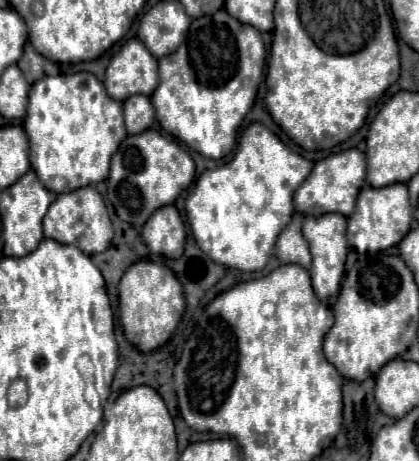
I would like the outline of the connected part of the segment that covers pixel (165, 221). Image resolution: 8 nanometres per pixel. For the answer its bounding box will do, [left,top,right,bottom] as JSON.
[141,206,185,258]

